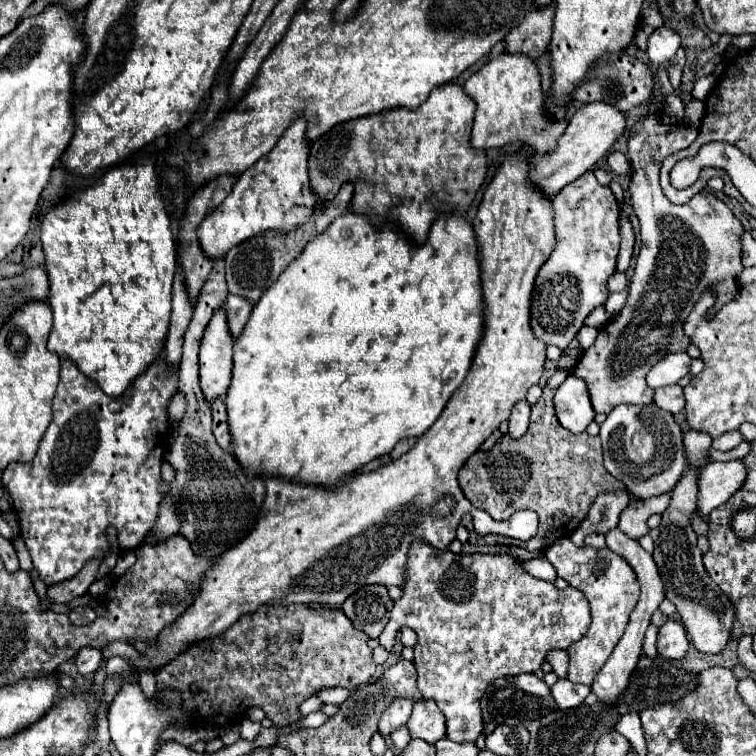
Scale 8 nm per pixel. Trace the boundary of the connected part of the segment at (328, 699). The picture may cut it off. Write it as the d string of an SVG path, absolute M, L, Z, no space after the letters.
M333 687L318 691L315 696L319 697L325 704L341 704L351 696L351 692L352 690L347 688Z

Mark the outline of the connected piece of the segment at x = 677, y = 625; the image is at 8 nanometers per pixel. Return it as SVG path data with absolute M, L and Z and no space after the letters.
M667 620L659 628L659 638L657 638L657 652L665 658L683 658L687 654L687 632L681 626L681 622Z

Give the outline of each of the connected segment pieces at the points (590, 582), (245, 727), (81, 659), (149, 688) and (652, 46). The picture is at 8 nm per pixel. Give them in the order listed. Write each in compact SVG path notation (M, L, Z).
M557 538L547 550L547 560L555 566L559 578L565 578L569 586L581 590L591 604L591 626L587 634L567 648L569 654L569 674L567 680L591 686L595 674L603 668L605 660L611 656L617 640L621 640L625 632L625 624L639 600L639 582L633 574L631 566L609 548L593 550L593 548L579 548L571 542L571 538Z
M251 720L241 722L241 738L243 740L255 740L257 734L259 734L259 724L257 722L251 722Z
M83 648L75 656L75 664L81 674L93 674L101 666L101 662L103 662L103 654L97 648Z
M141 670L139 672L139 680L141 680L141 688L145 690L145 696L153 696L155 694L155 672L151 670Z
M667 26L657 28L647 40L647 64L651 66L651 70L653 72L667 70L679 46L681 46L681 36L673 28Z

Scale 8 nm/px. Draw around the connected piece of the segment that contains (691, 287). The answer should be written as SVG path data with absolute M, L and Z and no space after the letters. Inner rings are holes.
M649 112L639 124L633 126L631 136L629 136L629 156L631 156L631 166L633 166L633 178L629 184L629 192L631 192L635 214L641 224L643 246L637 256L635 274L631 276L631 282L629 282L627 304L621 308L621 312L615 316L615 320L609 326L601 328L595 344L583 352L581 360L573 368L573 374L587 382L595 414L599 412L609 414L615 406L623 402L625 404L653 402L653 390L647 386L645 374L651 370L653 364L663 360L663 356L671 352L687 350L691 342L681 332L681 324L689 316L693 304L699 300L699 294L709 284L717 284L715 310L719 310L729 300L733 300L733 296L739 291L739 274L743 270L743 264L741 264L743 226L741 222L711 190L701 190L687 204L681 204L681 206L669 202L665 194L661 192L659 168L665 160L665 144L679 144L679 140L673 134L685 134L685 130L691 130L691 126L685 126L685 124L665 126L659 122L657 114Z

